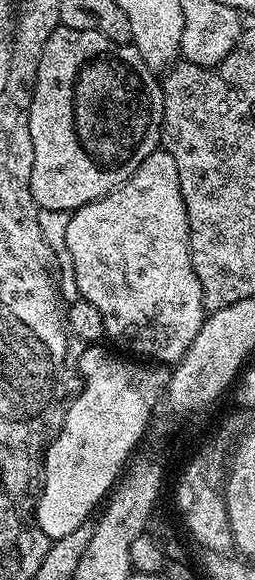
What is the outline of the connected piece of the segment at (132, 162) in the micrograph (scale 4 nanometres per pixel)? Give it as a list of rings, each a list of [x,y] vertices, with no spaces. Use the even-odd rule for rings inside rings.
[[[60,26],[51,34],[49,41],[43,47],[41,61],[37,69],[35,87],[31,90],[31,108],[29,109],[29,133],[33,137],[33,169],[31,170],[31,192],[35,206],[47,211],[64,211],[70,213],[83,207],[87,203],[105,197],[115,187],[124,183],[132,173],[149,157],[161,143],[161,128],[163,117],[163,89],[156,72],[141,57],[141,53],[131,43],[114,43],[101,33],[92,31],[74,31],[65,26]]]

